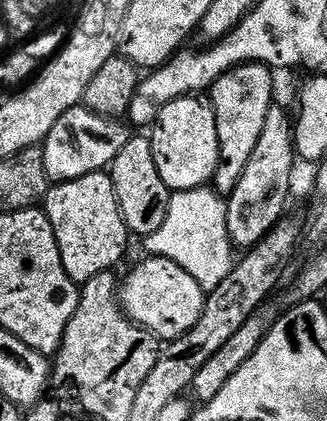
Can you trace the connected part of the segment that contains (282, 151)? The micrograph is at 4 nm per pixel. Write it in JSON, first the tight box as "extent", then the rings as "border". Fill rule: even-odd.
{"extent":[226,106,294,250],"border":[[[279,106],[268,109],[266,122],[262,122],[262,134],[258,134],[258,142],[246,161],[246,167],[234,186],[234,190],[227,193],[226,203],[228,206],[228,234],[242,249],[248,250],[252,245],[267,234],[275,224],[285,215],[284,207],[288,204],[288,187],[292,184],[292,160],[294,161],[294,145],[292,143],[293,121],[283,112]]]}

